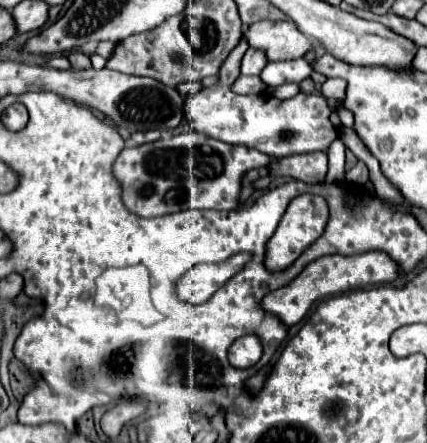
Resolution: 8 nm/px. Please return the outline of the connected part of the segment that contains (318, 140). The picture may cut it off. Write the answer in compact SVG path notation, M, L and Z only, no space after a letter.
M241 39L223 63L219 71L219 83L215 87L203 87L199 93L187 99L185 111L191 117L191 127L207 137L231 145L253 147L271 157L327 151L329 145L339 137L339 133L329 121L331 109L323 95L299 93L291 99L279 101L269 95L235 95L231 91L231 85L239 75L239 61L245 51L247 43L245 39Z

